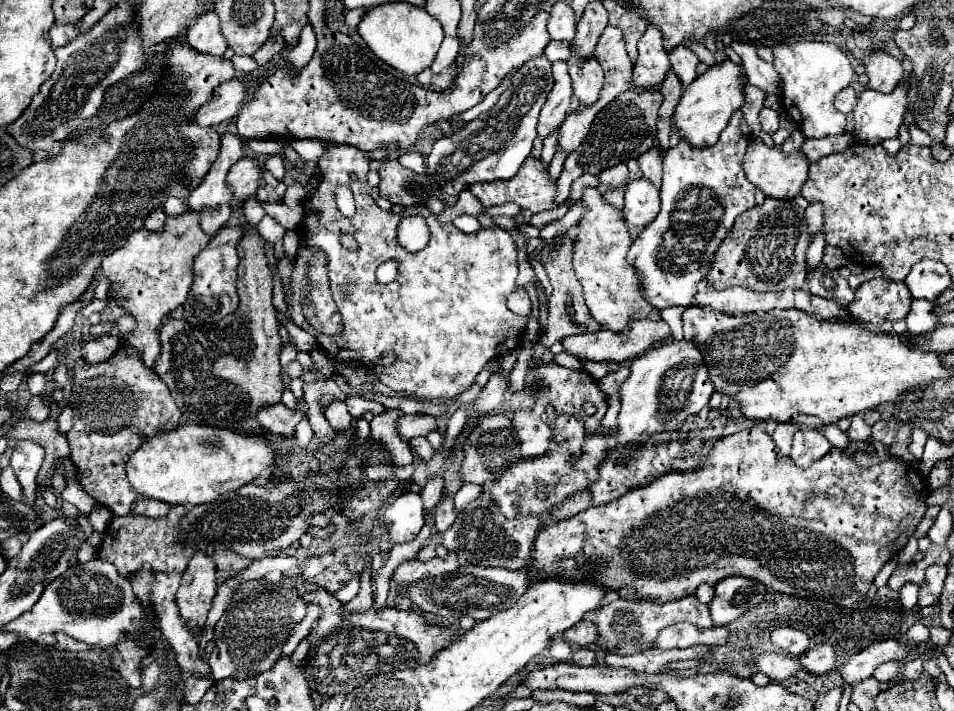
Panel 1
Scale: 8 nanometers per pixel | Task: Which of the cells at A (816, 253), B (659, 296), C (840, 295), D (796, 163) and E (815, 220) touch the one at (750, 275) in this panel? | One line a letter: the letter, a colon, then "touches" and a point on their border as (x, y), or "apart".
A: touches (806, 249)
B: touches (725, 238)
C: touches (804, 277)
D: touches (779, 198)
E: touches (807, 223)

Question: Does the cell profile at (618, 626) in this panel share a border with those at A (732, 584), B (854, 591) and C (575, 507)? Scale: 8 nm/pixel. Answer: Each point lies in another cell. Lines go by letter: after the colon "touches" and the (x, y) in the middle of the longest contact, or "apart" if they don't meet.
A: touches (709, 615)
B: touches (654, 601)
C: apart

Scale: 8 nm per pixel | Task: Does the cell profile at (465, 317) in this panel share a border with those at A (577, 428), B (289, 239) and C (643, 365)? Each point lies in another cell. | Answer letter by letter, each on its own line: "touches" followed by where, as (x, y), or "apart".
A: apart
B: touches (298, 244)
C: apart

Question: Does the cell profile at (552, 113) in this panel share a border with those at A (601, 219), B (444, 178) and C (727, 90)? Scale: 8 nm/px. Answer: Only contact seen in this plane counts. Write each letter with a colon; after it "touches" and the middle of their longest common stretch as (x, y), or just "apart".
A: apart
B: touches (545, 101)
C: apart

